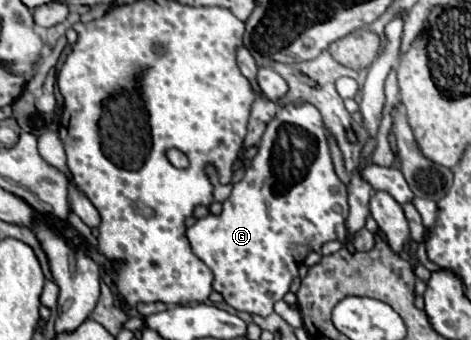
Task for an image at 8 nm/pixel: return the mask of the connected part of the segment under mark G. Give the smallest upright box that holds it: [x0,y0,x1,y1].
[185,104,349,316]

